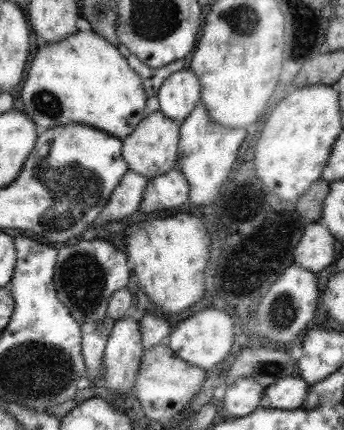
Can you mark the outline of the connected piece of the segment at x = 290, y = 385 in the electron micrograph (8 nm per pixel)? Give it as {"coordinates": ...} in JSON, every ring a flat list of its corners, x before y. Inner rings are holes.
{"coordinates":[[298,375,277,378,275,383,264,388,259,407,276,410,301,408,307,388,308,385]]}

